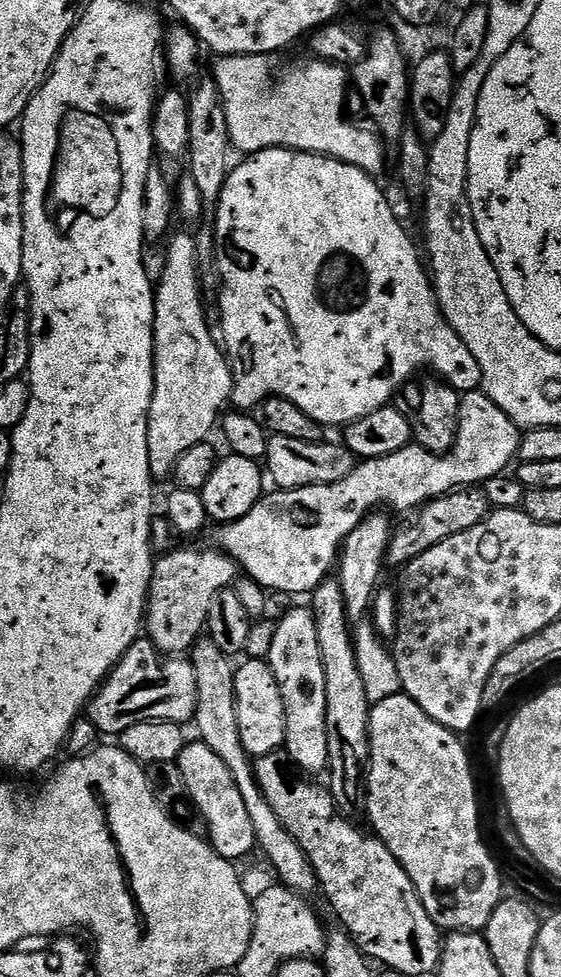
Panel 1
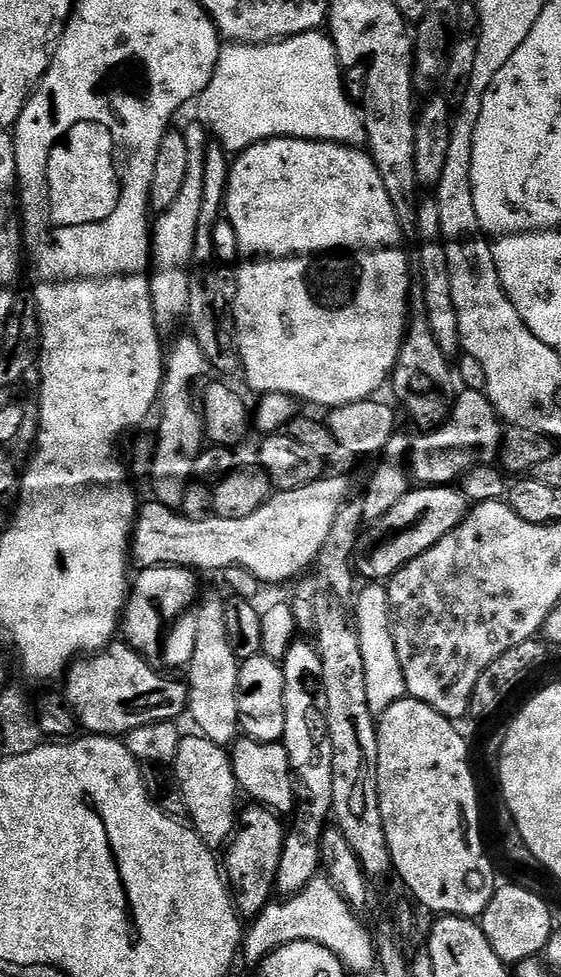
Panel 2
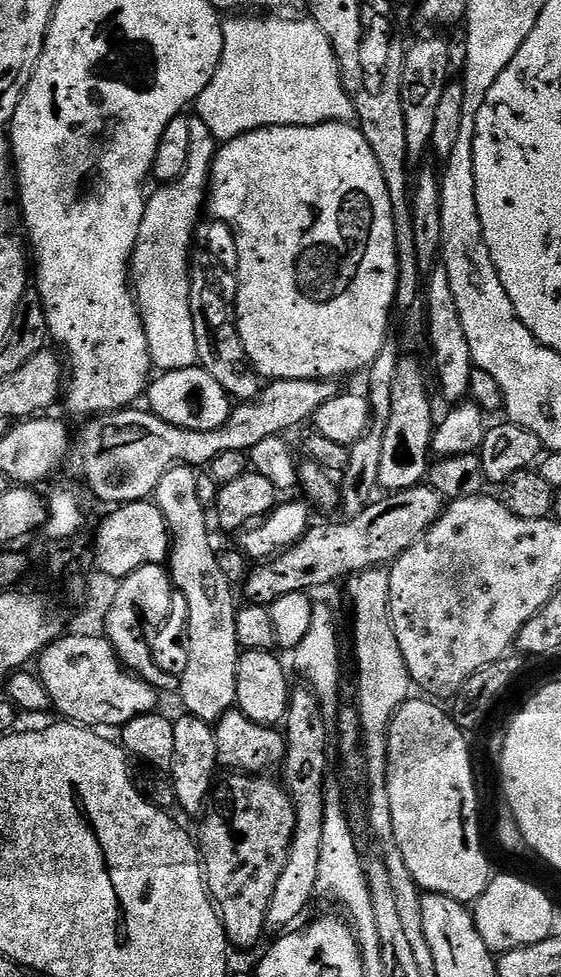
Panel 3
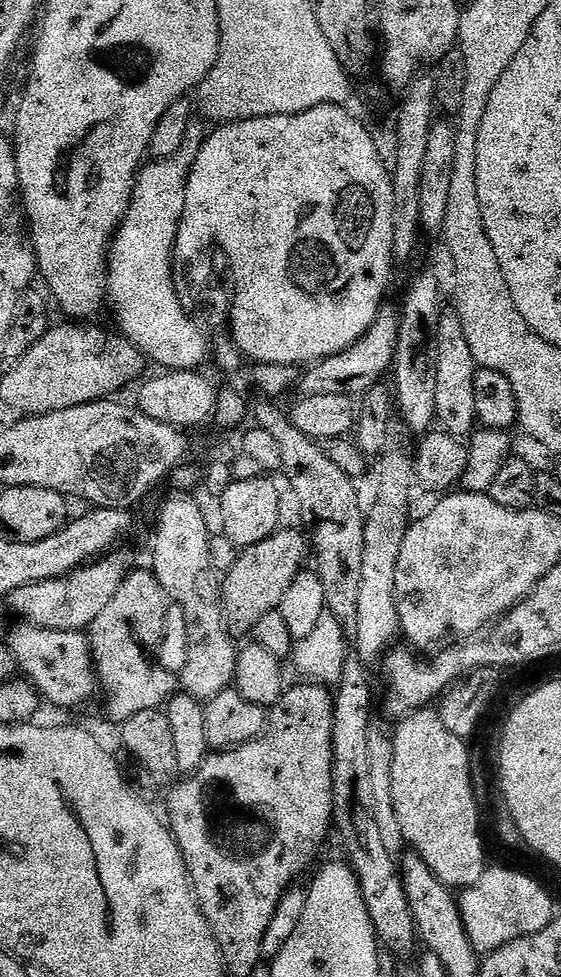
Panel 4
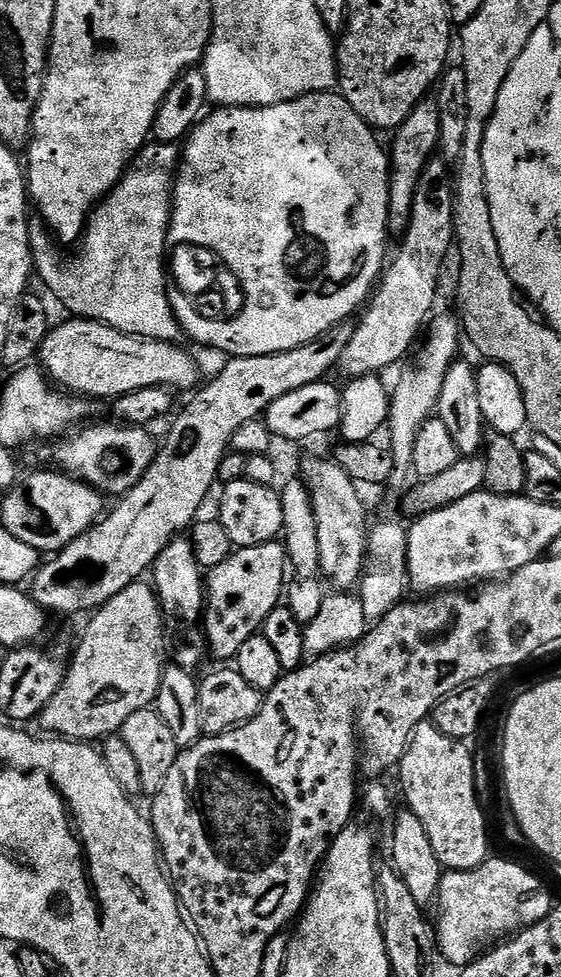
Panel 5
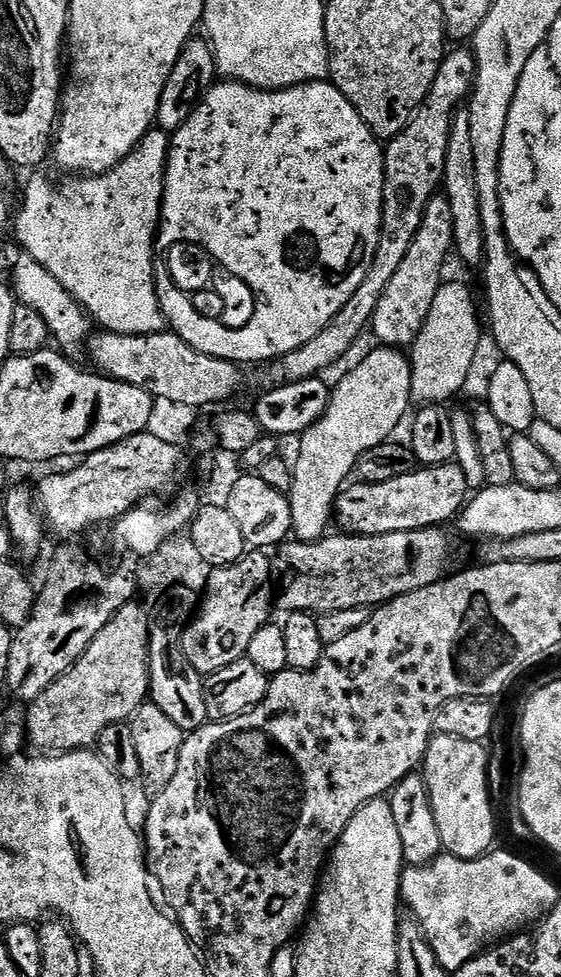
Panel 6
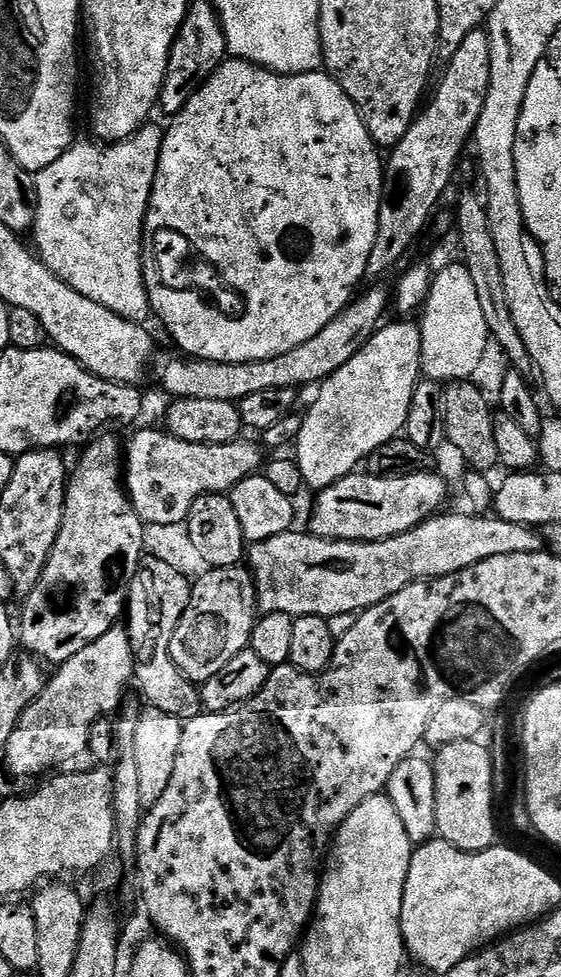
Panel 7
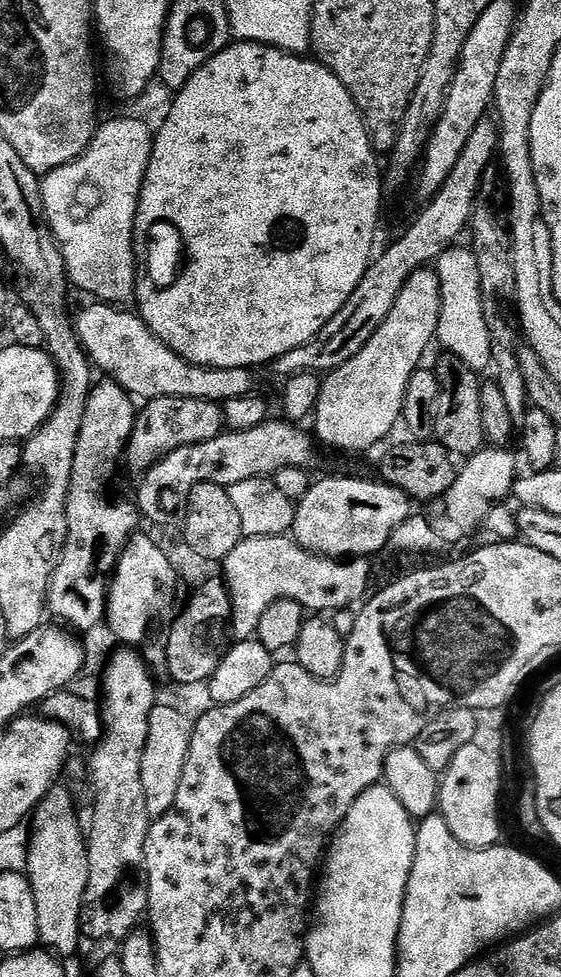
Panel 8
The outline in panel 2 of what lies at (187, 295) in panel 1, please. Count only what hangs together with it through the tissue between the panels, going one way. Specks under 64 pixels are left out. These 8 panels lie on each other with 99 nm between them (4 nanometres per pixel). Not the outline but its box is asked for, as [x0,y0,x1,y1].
[150,334,210,510]

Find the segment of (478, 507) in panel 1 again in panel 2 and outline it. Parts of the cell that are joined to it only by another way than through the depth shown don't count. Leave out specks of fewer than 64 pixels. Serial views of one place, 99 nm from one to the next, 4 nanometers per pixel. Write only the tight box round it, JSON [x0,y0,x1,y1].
[359,484,469,582]

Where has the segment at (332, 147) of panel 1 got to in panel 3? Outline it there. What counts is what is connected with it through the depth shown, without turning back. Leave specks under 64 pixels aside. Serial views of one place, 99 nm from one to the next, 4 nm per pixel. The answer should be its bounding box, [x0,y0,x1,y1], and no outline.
[194,14,356,142]

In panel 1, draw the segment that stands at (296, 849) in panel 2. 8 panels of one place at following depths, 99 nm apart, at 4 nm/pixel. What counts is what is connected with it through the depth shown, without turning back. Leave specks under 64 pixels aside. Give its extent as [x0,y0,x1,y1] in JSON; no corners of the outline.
[267,607,330,773]

